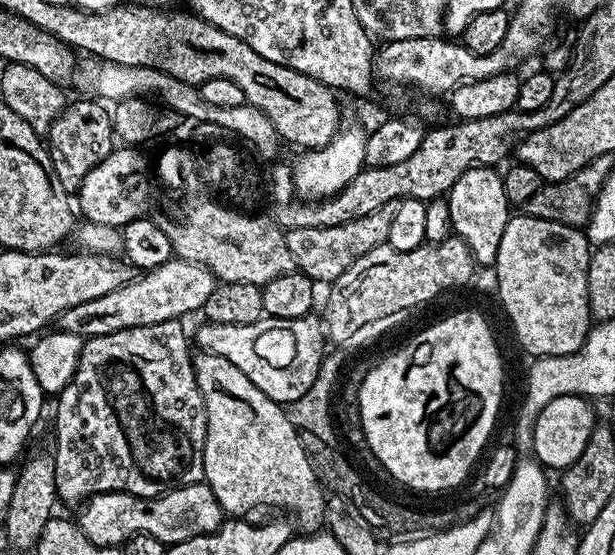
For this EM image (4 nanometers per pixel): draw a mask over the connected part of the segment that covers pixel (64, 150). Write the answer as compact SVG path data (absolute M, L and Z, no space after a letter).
M80 99L84 100L77 104L69 103L65 107L64 113L53 122L46 134L46 147L54 166L54 174L58 174L58 182L62 182L62 186L70 194L79 193L86 174L90 174L90 170L94 170L98 162L112 153L116 140L111 111L99 99Z

